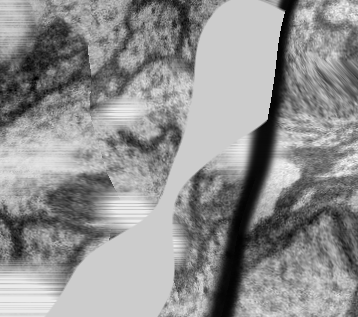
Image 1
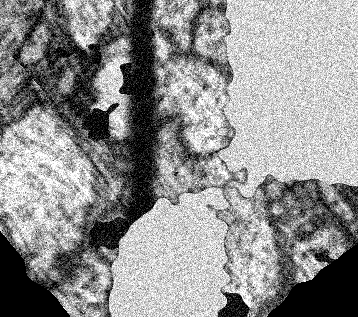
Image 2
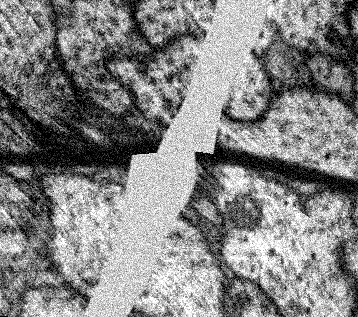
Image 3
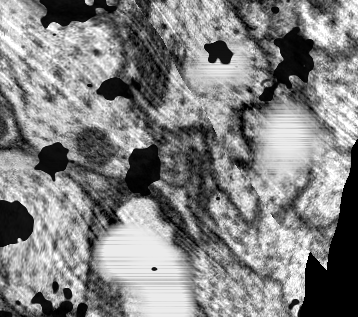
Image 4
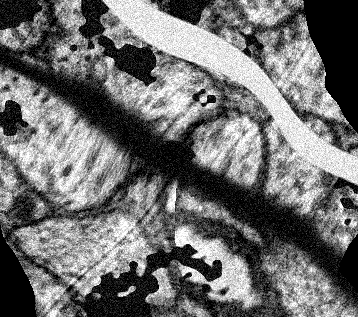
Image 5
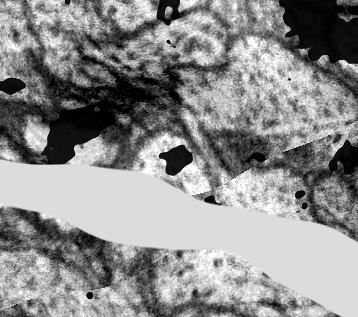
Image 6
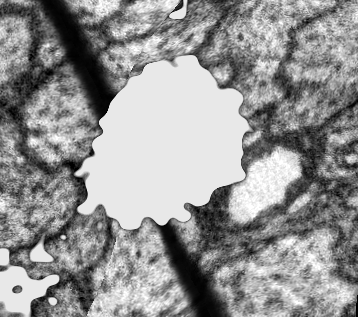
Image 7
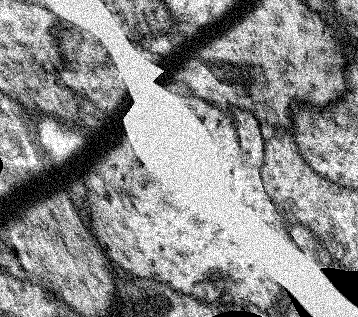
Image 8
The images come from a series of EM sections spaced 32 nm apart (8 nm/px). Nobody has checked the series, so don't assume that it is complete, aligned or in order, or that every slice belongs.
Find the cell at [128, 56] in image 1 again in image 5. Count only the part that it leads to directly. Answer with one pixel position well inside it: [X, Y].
[296, 177]

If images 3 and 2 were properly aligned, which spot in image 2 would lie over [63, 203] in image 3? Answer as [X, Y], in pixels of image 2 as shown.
[25, 125]

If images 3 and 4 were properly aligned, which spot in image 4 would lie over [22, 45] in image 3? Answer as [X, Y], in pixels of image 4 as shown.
[243, 300]

